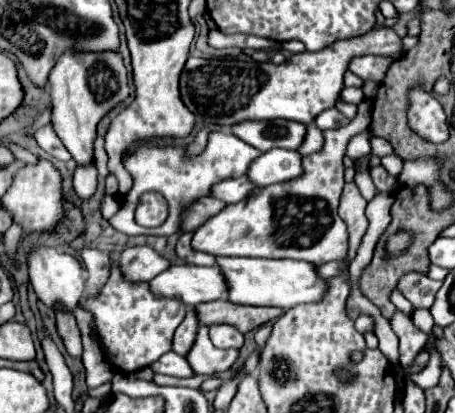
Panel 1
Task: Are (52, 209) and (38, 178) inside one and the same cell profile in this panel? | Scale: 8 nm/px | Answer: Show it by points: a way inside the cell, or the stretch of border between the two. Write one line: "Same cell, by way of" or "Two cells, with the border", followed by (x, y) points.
Same cell, by way of (35, 195)

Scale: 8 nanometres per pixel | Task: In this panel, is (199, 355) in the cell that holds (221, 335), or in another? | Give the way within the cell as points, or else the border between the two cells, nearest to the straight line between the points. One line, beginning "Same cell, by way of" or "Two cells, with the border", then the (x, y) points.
Two cells, with the border (210, 327), (210, 338), (212, 344), (214, 344), (216, 348), (240, 349)

